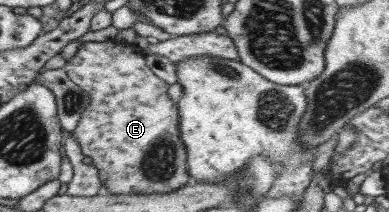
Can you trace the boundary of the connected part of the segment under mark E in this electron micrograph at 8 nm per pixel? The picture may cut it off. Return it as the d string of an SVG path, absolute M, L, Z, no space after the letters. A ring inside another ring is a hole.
M108 40L103 42L87 41L81 43L77 48L72 58L63 64L63 71L66 76L74 83L78 88L81 88L86 95L88 95L88 106L85 106L84 112L80 115L77 125L69 132L71 137L78 143L80 152L83 156L87 156L91 160L91 165L98 171L98 177L100 178L101 187L106 189L109 195L150 195L150 194L164 194L170 193L172 190L178 190L180 187L186 185L188 180L187 164L186 164L186 151L179 135L179 114L177 106L170 100L166 89L168 84L156 77L146 67L144 63L144 53L137 48L136 45L117 42L116 40Z

